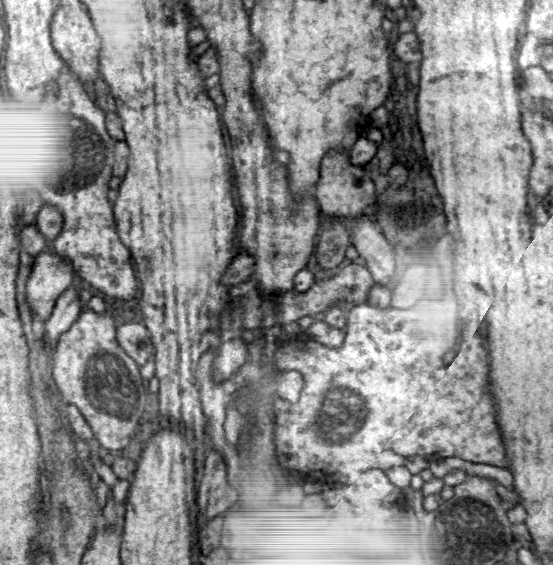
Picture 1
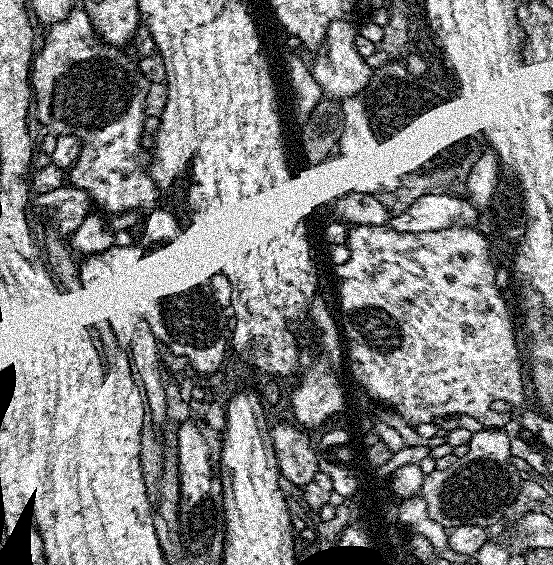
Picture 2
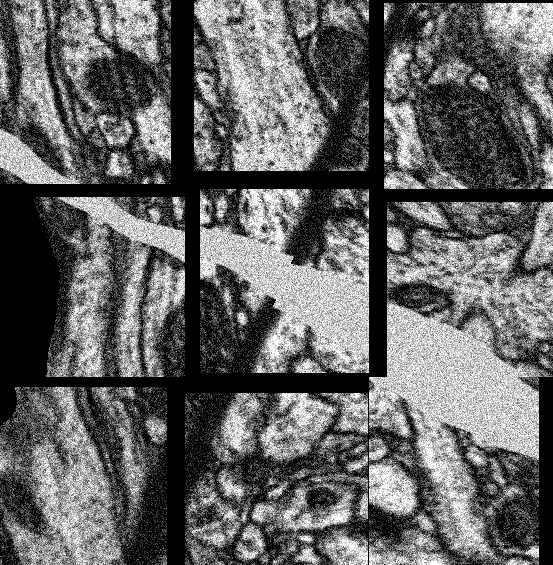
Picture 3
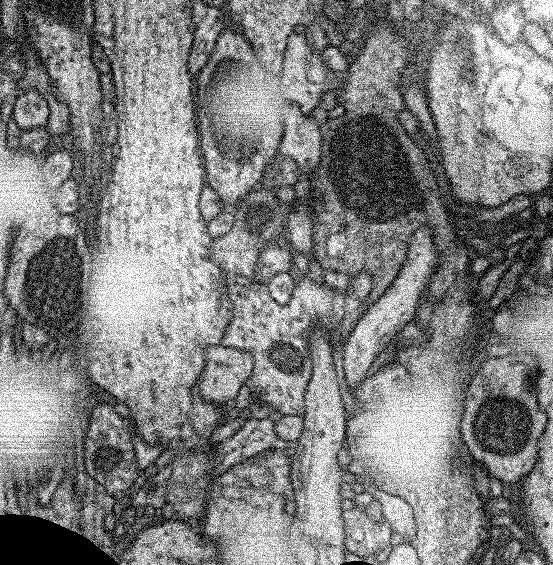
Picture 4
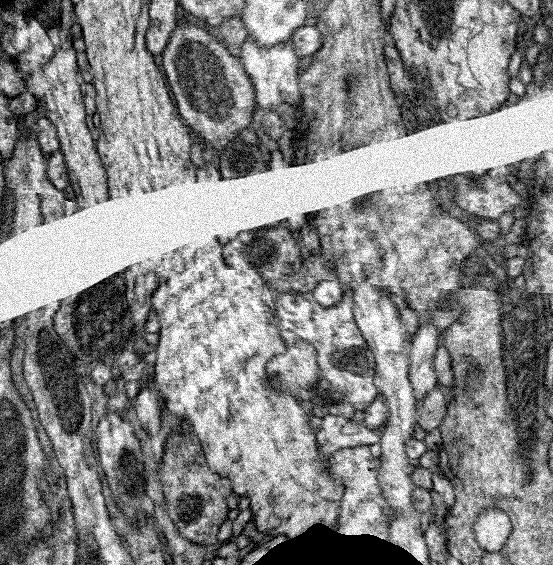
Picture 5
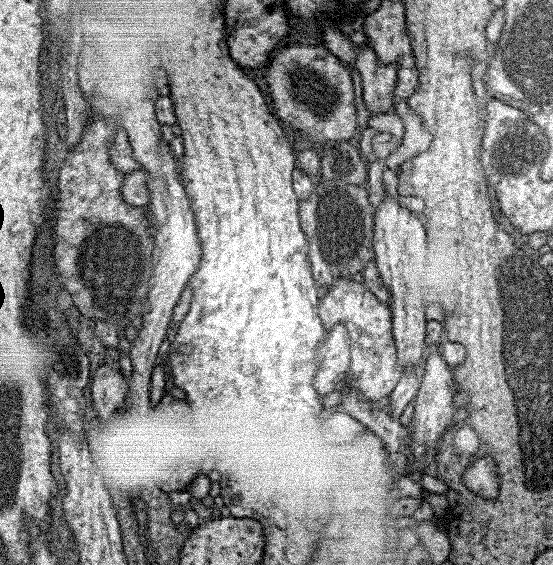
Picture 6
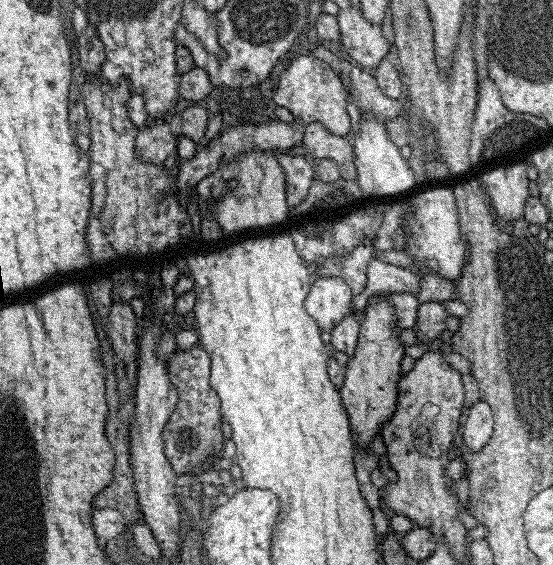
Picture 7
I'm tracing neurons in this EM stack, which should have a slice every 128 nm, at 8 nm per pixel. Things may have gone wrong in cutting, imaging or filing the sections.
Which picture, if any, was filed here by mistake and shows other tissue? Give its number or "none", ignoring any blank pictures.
none

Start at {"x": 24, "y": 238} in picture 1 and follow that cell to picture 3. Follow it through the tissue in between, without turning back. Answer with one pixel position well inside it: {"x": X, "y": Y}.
{"x": 120, "y": 168}

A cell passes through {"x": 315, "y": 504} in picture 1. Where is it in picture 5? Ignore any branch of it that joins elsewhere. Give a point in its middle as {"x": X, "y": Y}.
{"x": 376, "y": 416}

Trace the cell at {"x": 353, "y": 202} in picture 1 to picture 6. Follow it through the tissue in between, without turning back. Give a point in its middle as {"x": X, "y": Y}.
{"x": 386, "y": 30}

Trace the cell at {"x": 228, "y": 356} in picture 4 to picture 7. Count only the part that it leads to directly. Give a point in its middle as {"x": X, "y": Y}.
{"x": 329, "y": 302}

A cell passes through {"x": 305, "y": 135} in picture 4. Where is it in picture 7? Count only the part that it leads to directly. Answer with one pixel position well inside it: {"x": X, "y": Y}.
{"x": 364, "y": 43}

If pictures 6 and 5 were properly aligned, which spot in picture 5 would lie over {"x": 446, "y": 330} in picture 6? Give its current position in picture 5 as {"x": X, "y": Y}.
{"x": 427, "y": 337}

